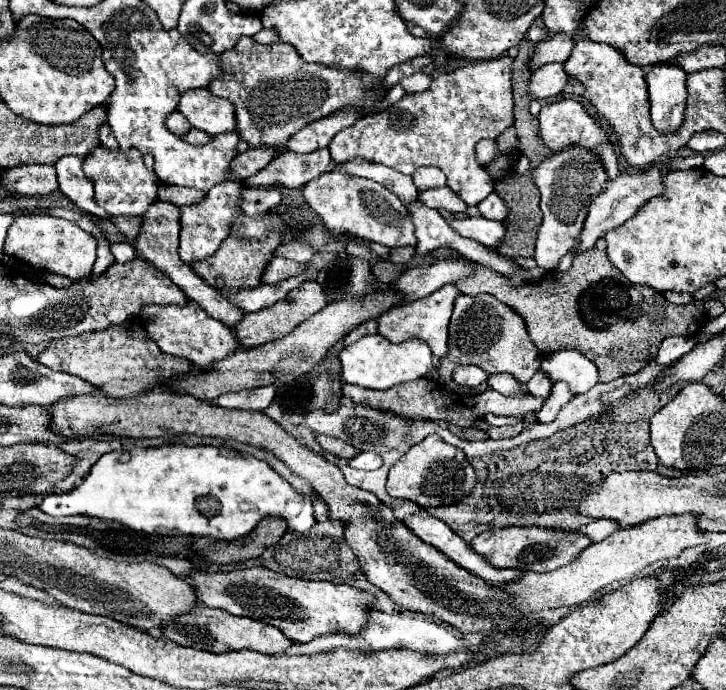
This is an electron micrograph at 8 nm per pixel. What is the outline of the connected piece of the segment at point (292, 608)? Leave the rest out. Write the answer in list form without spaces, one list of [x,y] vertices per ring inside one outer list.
[[[265,567],[233,569],[219,573],[193,573],[189,583],[195,587],[199,601],[211,609],[223,609],[237,617],[259,619],[283,631],[291,641],[309,643],[319,635],[347,633],[359,635],[367,625],[367,615],[373,609],[373,595],[349,585],[329,581],[305,581],[285,577]]]

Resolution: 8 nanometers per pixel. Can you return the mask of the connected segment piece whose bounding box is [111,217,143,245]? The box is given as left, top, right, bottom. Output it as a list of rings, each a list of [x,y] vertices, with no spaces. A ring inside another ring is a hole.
[[[111,217],[111,223],[121,231],[127,243],[135,243],[135,237],[139,233],[139,223],[143,217]]]

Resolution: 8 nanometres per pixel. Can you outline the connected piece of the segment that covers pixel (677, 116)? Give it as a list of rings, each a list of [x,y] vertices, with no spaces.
[[[659,63],[647,73],[645,77],[651,101],[651,121],[659,133],[675,133],[685,123],[685,109],[687,109],[687,73],[675,63]]]

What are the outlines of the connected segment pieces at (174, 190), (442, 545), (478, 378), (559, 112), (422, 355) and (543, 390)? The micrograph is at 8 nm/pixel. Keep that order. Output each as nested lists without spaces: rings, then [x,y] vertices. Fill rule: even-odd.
[[[159,185],[159,199],[161,201],[173,201],[177,205],[189,205],[189,203],[197,203],[203,199],[203,191],[195,191],[195,189],[183,189],[183,187],[167,187],[167,185]]]
[[[421,513],[421,515],[411,515],[403,521],[419,539],[423,539],[425,543],[437,547],[439,551],[443,551],[451,561],[455,561],[457,565],[469,569],[473,575],[479,575],[483,581],[493,583],[493,585],[505,585],[511,581],[521,579],[521,571],[519,569],[497,569],[491,567],[487,561],[483,561],[483,557],[479,557],[477,553],[471,551],[471,547],[459,537],[455,535],[443,521]]]
[[[463,365],[463,367],[455,367],[453,381],[459,383],[459,385],[477,387],[483,381],[487,381],[487,373],[481,367],[475,367],[475,365]]]
[[[563,99],[557,103],[549,103],[541,109],[539,113],[539,123],[541,123],[541,137],[545,141],[545,145],[555,153],[561,151],[565,145],[583,145],[587,149],[597,147],[599,157],[603,159],[603,167],[609,175],[609,179],[615,179],[619,175],[619,167],[617,167],[617,155],[613,145],[609,143],[609,137],[605,133],[605,129],[587,113],[587,109],[577,101],[577,99]]]
[[[379,333],[365,335],[357,343],[345,347],[339,353],[339,359],[341,359],[343,381],[359,385],[359,387],[367,387],[367,389],[381,389],[381,391],[387,391],[395,385],[425,377],[435,369],[433,353],[425,341],[409,339],[403,343],[391,343]]]
[[[537,373],[535,377],[531,377],[531,381],[527,383],[527,389],[531,395],[537,395],[539,399],[547,399],[547,395],[551,393],[551,381],[543,375],[543,373]]]

